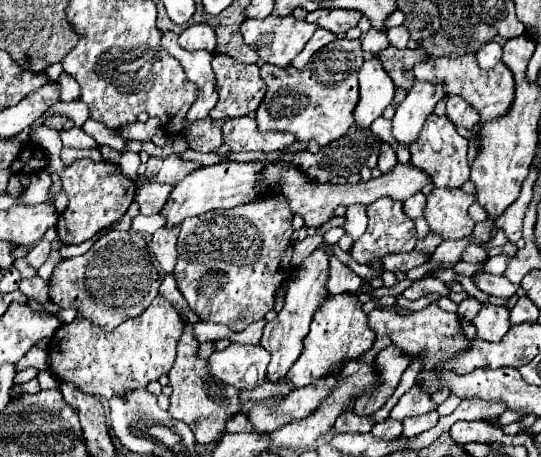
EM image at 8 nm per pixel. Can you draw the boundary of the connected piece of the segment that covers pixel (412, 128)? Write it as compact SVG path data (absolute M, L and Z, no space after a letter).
M416 81L392 117L394 139L406 149L412 143L416 143L426 117L434 111L436 103L442 97L444 97L444 89L440 85Z

